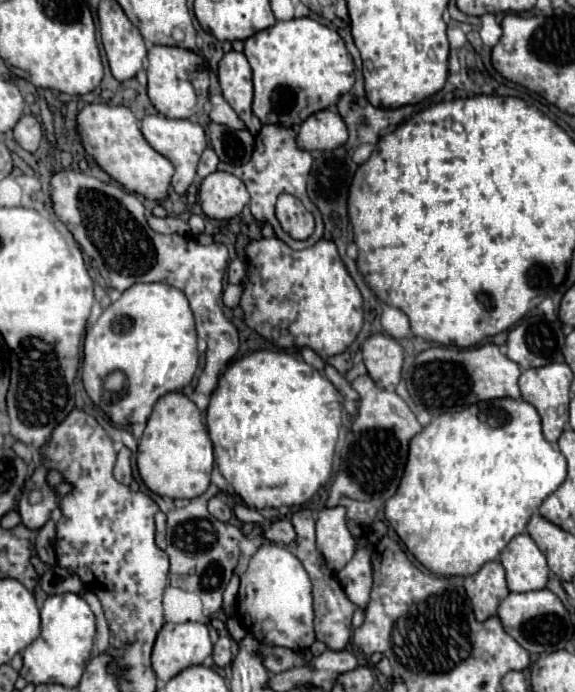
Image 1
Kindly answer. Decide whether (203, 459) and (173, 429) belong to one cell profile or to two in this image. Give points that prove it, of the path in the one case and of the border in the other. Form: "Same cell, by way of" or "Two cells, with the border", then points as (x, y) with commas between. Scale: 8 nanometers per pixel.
Same cell, by way of (187, 443)

